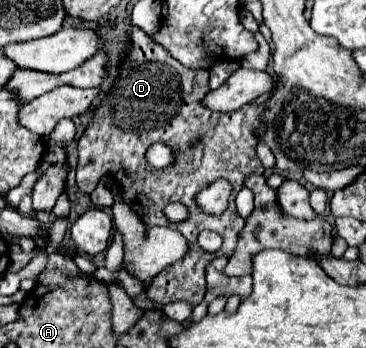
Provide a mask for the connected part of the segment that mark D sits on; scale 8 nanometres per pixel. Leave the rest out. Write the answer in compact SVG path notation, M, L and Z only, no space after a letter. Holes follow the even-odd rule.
M130 27L130 39L134 43L130 57L122 65L122 73L116 79L110 93L98 105L88 123L84 135L78 141L78 167L76 185L82 193L96 189L102 175L112 175L122 191L124 201L140 215L148 227L172 227L188 239L188 253L178 263L162 269L150 283L146 295L160 303L186 301L198 305L206 293L206 267L216 257L200 249L196 235L202 229L210 229L222 235L224 243L236 243L246 221L236 211L236 195L244 185L244 177L250 173L264 173L262 163L256 157L256 131L264 129L262 113L266 105L246 105L238 111L220 113L204 107L204 95L208 89L208 71L190 69L178 63L162 45L154 43L142 29ZM162 141L174 151L174 163L164 169L152 169L144 153L152 143ZM224 177L232 183L234 191L228 209L218 217L208 217L198 211L194 195L198 187ZM168 203L182 203L188 209L188 217L180 223L170 221L164 215Z

